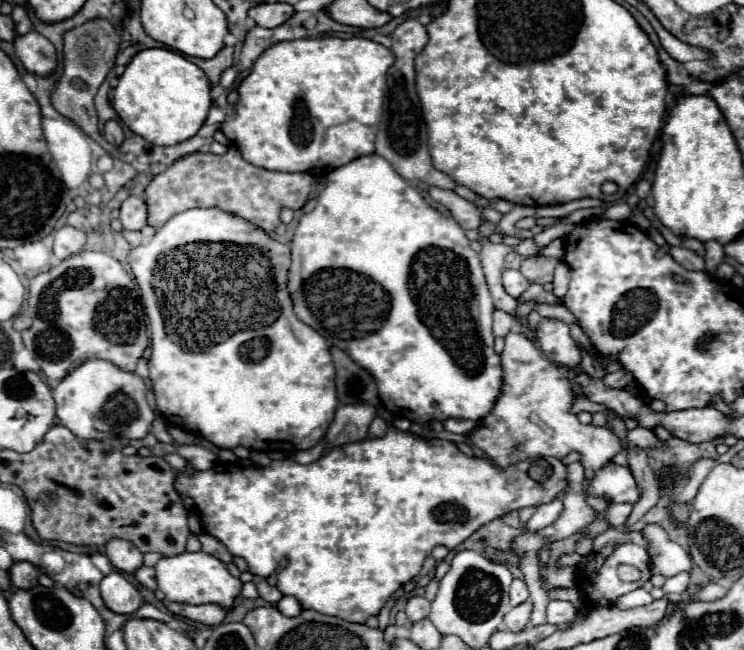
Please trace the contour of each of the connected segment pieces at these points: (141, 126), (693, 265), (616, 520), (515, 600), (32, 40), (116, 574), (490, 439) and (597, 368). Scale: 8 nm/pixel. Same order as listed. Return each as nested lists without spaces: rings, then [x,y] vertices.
[[[144,49],[126,65],[114,89],[112,107],[118,117],[146,141],[154,145],[176,145],[194,137],[202,127],[212,107],[210,81],[198,65],[172,49]]]
[[[670,247],[668,251],[687,270],[705,271],[704,258],[686,247]]]
[[[612,503],[612,505],[608,507],[606,517],[608,517],[610,525],[614,525],[614,527],[622,527],[622,525],[626,523],[630,511],[632,511],[632,505],[628,505],[628,503]]]
[[[514,579],[512,587],[510,587],[510,601],[512,601],[512,605],[520,605],[520,603],[528,601],[528,587],[524,581]]]
[[[28,31],[26,35],[16,35],[14,39],[16,55],[24,63],[24,67],[34,75],[48,75],[56,69],[56,49],[36,31]]]
[[[112,571],[100,581],[100,593],[106,607],[114,613],[132,615],[144,603],[140,589],[132,581],[128,581],[120,571]]]
[[[510,331],[504,337],[502,361],[502,389],[492,411],[478,421],[478,427],[468,433],[470,441],[482,449],[496,467],[504,469],[512,463],[530,457],[556,457],[562,459],[572,451],[580,453],[580,463],[584,465],[586,481],[612,461],[616,453],[622,451],[620,439],[608,427],[596,427],[592,423],[582,425],[578,415],[572,413],[574,391],[566,373],[552,365],[544,353],[522,333]]]
[[[572,325],[570,333],[572,333],[572,337],[576,339],[576,343],[578,343],[580,349],[582,349],[582,363],[580,363],[580,367],[582,367],[588,375],[592,375],[592,377],[604,377],[604,375],[606,375],[608,357],[596,353],[592,341],[586,337],[586,333],[584,333],[578,325]]]

